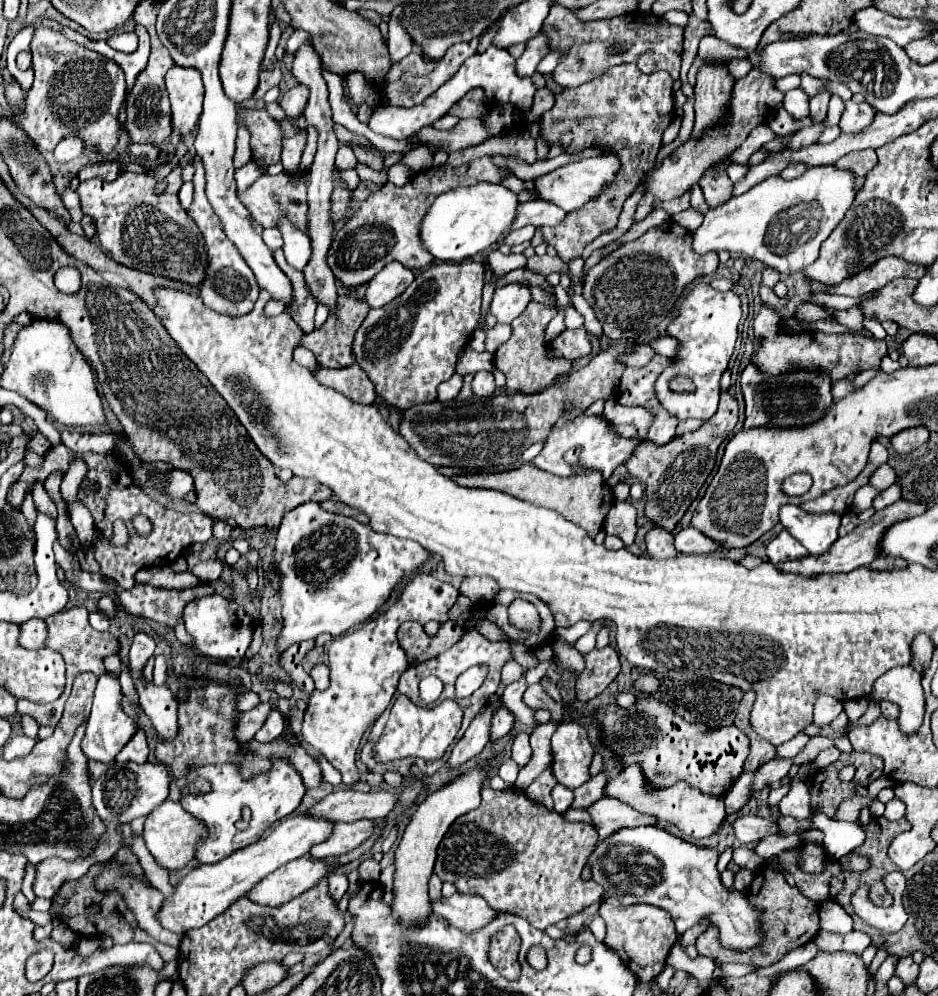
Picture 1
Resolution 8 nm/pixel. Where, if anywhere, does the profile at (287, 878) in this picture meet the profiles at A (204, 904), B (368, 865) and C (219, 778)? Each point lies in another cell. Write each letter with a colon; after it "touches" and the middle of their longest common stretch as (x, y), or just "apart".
A: touches (275, 870)
B: apart
C: apart

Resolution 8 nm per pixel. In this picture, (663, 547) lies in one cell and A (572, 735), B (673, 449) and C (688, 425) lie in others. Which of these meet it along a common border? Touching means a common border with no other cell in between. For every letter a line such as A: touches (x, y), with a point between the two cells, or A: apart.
A: apart
B: touches (662, 527)
C: apart

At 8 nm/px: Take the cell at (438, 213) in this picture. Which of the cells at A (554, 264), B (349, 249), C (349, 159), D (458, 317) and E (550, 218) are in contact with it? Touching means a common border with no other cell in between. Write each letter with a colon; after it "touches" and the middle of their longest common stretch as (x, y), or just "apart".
A: apart
B: touches (433, 202)
C: apart
D: touches (455, 262)
E: touches (515, 216)

